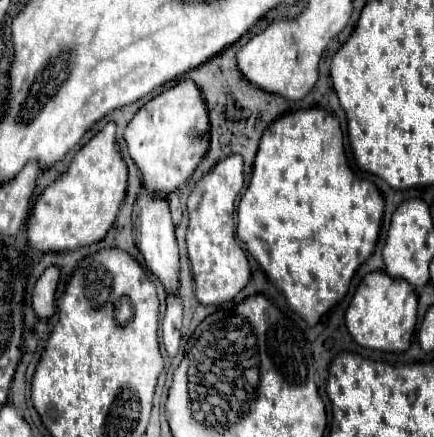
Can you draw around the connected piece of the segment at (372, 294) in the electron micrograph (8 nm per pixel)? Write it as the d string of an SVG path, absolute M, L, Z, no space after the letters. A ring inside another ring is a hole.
M372 271L364 275L346 309L346 327L362 347L378 351L406 351L416 327L416 305L418 297L408 281L394 279L386 271Z

